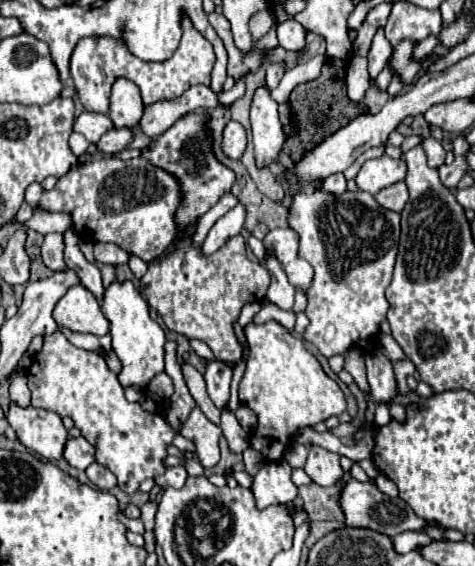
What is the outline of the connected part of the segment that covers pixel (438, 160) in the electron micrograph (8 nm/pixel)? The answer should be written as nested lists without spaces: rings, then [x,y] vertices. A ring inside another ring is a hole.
[[[427,137],[423,143],[421,143],[425,155],[427,155],[427,161],[431,167],[441,167],[445,163],[445,149],[441,147],[441,143],[433,137]]]

